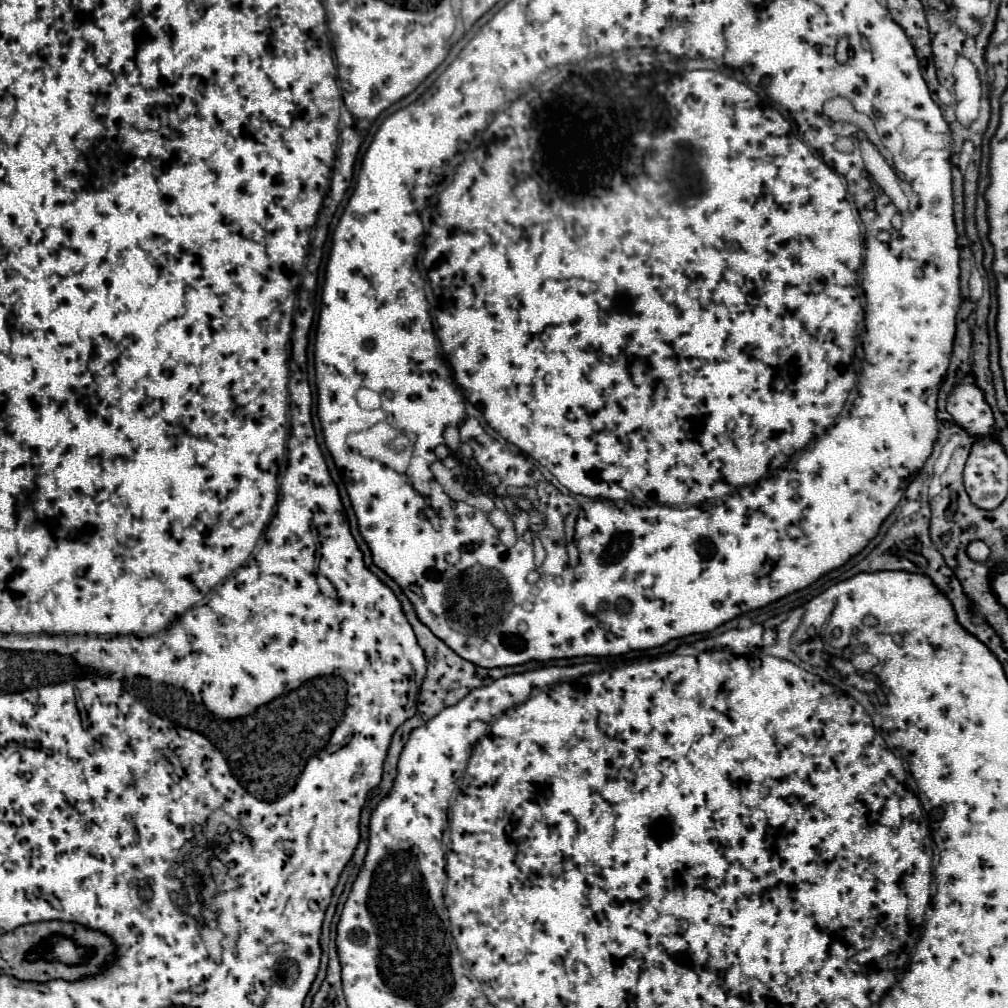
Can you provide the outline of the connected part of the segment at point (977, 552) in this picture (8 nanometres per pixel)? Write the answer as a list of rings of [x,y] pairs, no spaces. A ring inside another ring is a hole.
[[[974,540],[974,542],[970,542],[970,544],[968,544],[966,554],[976,562],[984,562],[990,558],[990,548],[988,548],[984,542]]]

